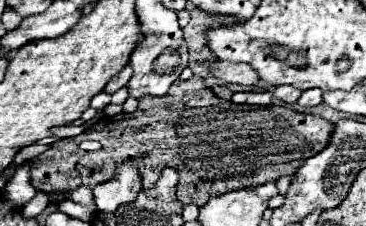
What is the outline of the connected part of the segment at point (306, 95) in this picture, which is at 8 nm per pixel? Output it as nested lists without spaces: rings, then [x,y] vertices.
[[[306,90],[298,98],[298,104],[302,104],[302,106],[316,106],[320,102],[322,102],[322,92],[320,90]]]

